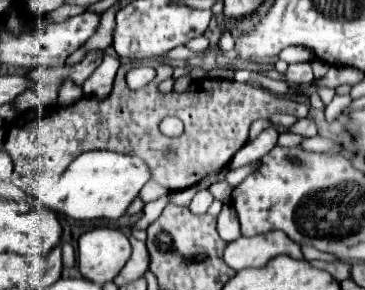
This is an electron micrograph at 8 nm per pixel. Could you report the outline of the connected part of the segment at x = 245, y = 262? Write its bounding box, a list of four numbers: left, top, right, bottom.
[224,230,302,272]

